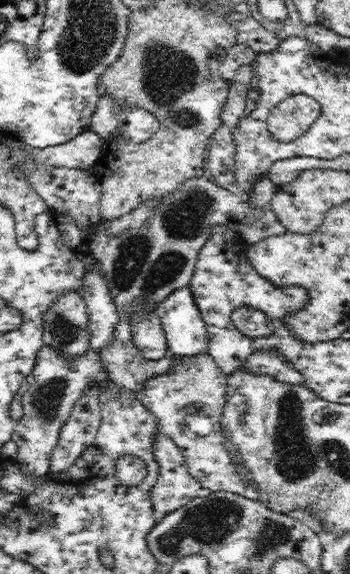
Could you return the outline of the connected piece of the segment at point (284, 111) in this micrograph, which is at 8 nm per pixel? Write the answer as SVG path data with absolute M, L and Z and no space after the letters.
M294 94L272 108L267 118L269 133L280 142L292 142L308 132L321 113L320 103L306 94Z

